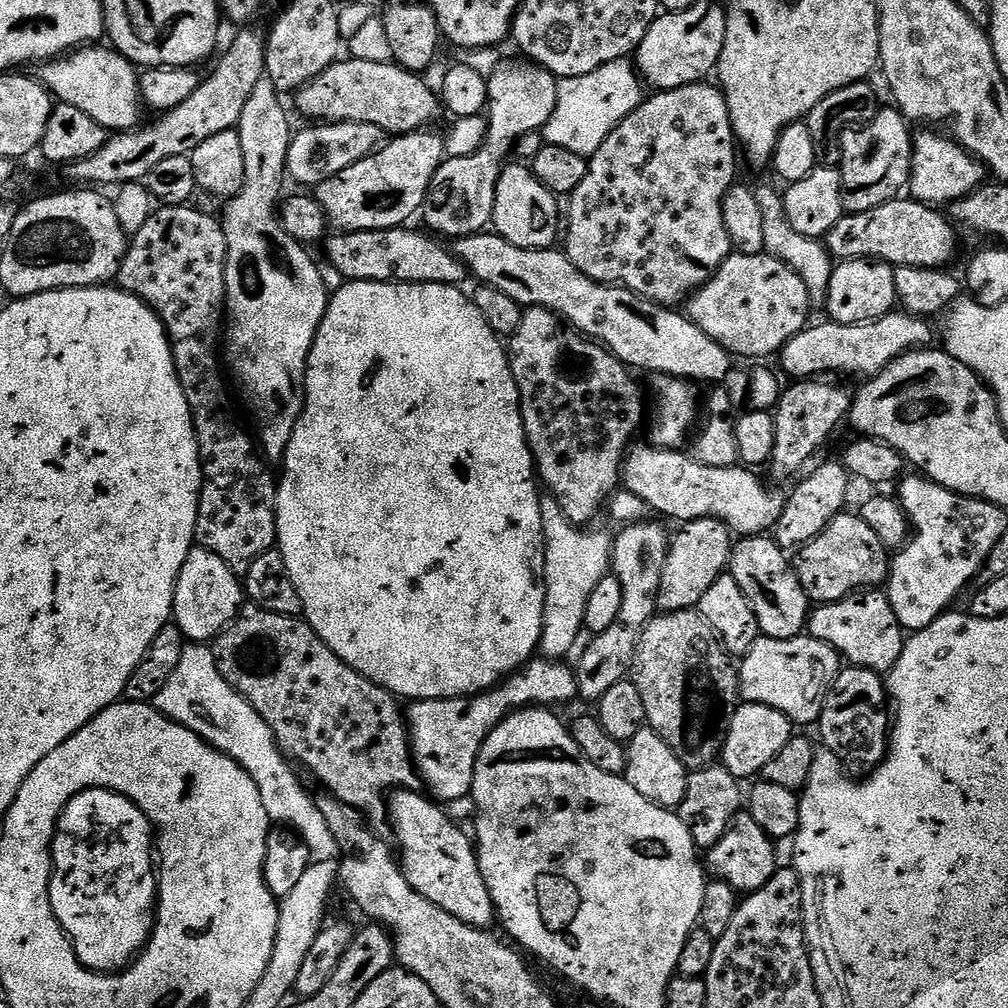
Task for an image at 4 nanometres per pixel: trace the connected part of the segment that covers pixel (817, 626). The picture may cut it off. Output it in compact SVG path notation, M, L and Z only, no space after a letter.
M861 590L833 604L813 607L806 632L835 648L851 667L881 674L889 672L898 662L906 639L905 629L901 628L887 595L880 590Z

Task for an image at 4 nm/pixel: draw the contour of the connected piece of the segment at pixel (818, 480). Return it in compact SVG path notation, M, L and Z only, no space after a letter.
M843 463L818 465L785 499L782 518L778 518L774 529L776 545L785 550L799 550L818 538L818 534L826 530L828 523L845 511L848 480L850 481L850 473Z

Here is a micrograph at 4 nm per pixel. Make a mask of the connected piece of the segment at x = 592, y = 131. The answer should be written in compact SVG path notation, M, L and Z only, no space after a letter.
M628 58L610 62L594 70L594 74L562 78L558 83L555 110L542 129L543 141L590 158L613 129L642 103L646 96L643 90L641 77Z

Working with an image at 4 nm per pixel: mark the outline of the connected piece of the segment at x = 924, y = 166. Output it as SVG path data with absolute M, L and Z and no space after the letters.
M924 130L921 136L915 137L912 146L912 179L910 192L920 203L929 206L944 206L970 195L981 187L980 172L982 165L975 156L960 147L955 140L947 135L939 136L939 131Z

